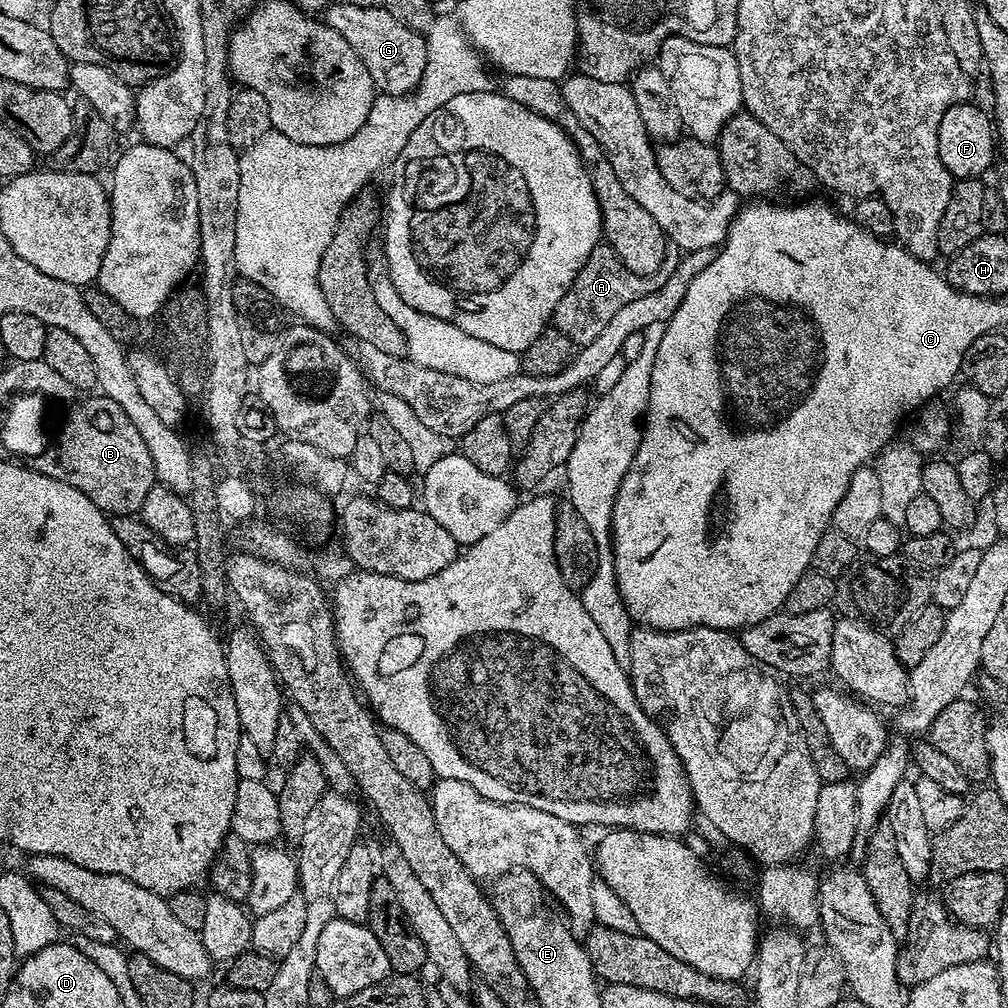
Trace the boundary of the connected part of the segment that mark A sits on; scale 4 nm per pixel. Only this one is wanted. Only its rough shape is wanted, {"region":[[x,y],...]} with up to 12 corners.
{"region":[[608,243],[594,246],[551,323],[588,344],[645,277]]}

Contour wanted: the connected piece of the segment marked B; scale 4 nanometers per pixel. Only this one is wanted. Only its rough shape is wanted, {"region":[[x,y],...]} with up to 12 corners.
{"region":[[103,394],[68,414],[30,466],[135,517],[153,456]]}

